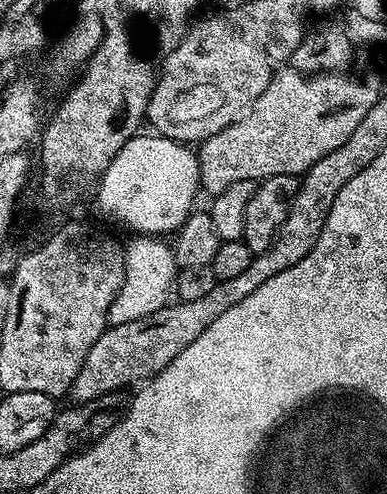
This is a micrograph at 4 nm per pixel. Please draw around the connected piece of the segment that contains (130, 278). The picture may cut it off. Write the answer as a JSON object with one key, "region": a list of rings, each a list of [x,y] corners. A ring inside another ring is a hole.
{"region":[[[136,236],[125,245],[125,276],[124,284],[109,309],[107,323],[110,326],[131,323],[151,315],[169,303],[168,294],[173,291],[178,265],[173,249],[161,239],[152,236]]]}

